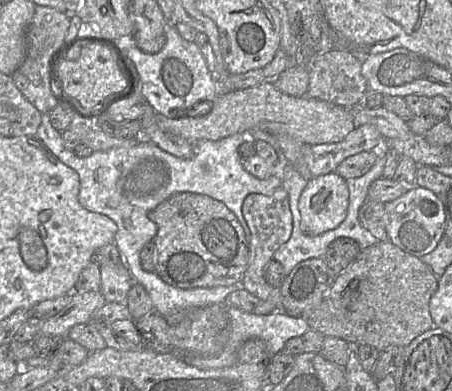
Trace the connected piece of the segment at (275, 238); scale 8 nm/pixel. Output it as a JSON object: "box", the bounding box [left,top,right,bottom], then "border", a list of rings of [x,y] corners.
{"box":[242,185,292,310],"border":[[[281,185],[272,195],[248,195],[242,205],[242,213],[251,231],[249,240],[248,266],[242,279],[242,288],[276,306],[281,310],[281,293],[279,288],[268,284],[265,279],[265,269],[273,259],[275,251],[290,238],[292,233],[292,214],[289,206],[289,196]]]}

